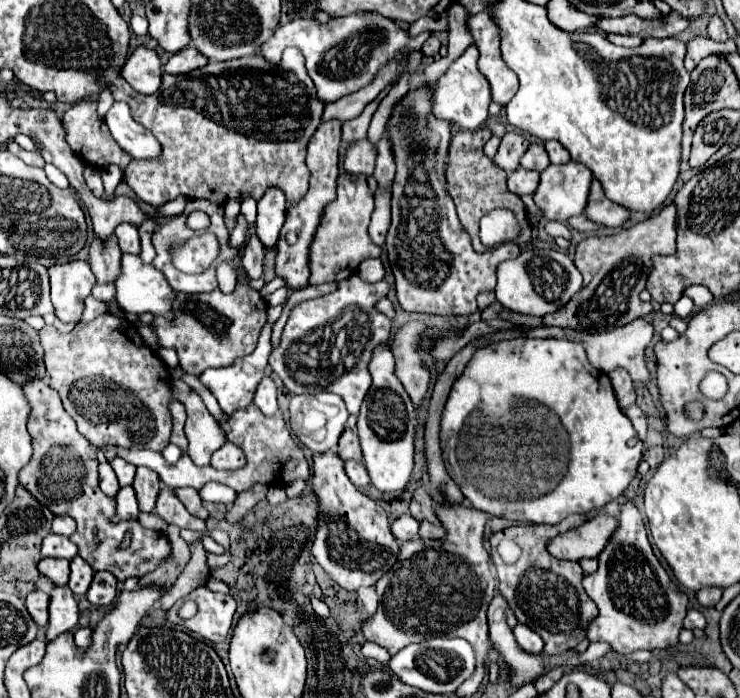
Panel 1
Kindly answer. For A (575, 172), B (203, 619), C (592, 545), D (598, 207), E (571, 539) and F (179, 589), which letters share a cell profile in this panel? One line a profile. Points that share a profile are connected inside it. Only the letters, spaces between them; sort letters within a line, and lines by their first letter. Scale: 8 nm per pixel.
A
B
C E
D
F

